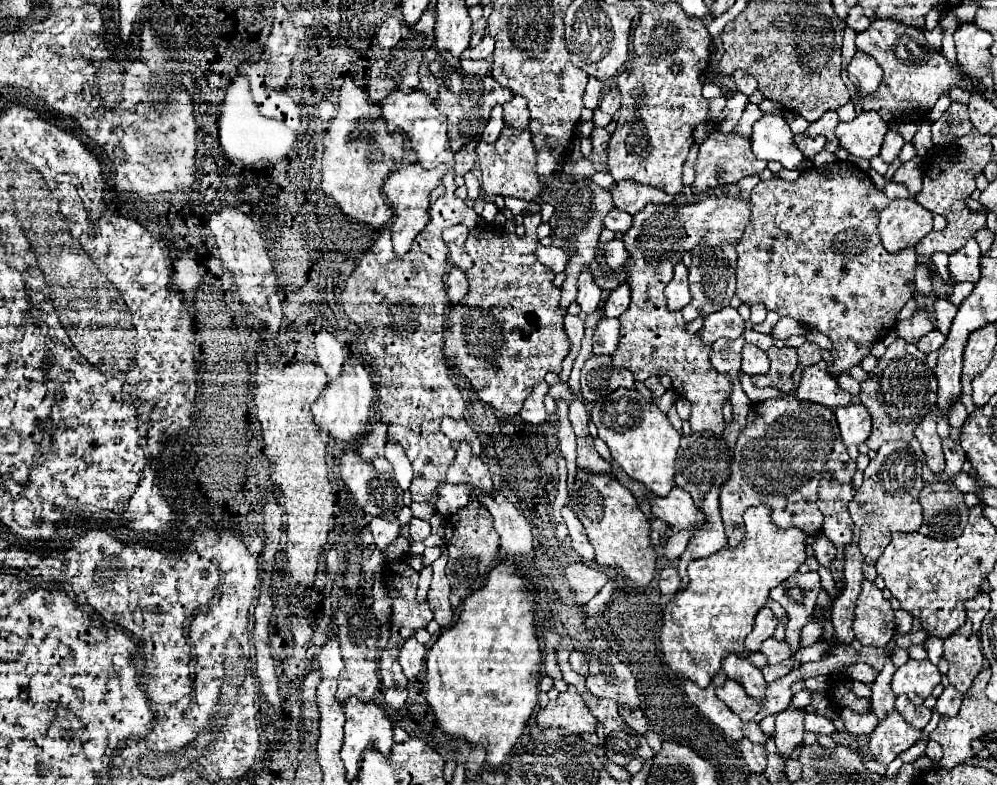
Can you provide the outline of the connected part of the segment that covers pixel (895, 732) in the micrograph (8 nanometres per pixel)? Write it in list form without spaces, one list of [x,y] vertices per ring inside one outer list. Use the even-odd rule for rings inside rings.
[[[893,710],[871,732],[869,748],[871,748],[871,752],[873,752],[873,756],[875,756],[877,762],[889,764],[891,760],[895,760],[901,752],[909,750],[921,738],[923,738],[923,730],[911,728],[903,720],[903,716],[897,710]]]

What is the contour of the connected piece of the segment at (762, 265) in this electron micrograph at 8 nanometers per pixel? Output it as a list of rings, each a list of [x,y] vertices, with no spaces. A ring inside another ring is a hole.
[[[831,162],[831,164],[825,164],[821,168],[817,166],[811,166],[807,168],[799,180],[795,182],[785,182],[785,180],[779,180],[779,178],[773,178],[773,180],[763,180],[759,182],[753,190],[751,190],[751,222],[749,226],[745,228],[745,234],[743,238],[739,240],[737,244],[737,256],[739,256],[739,262],[737,262],[737,296],[741,298],[741,302],[747,302],[747,304],[755,304],[755,302],[761,302],[767,306],[767,310],[773,310],[777,312],[779,316],[791,316],[791,318],[797,318],[799,322],[803,324],[813,324],[817,326],[819,332],[827,334],[829,340],[833,342],[835,350],[831,352],[833,356],[833,364],[831,364],[831,372],[833,374],[841,374],[845,372],[847,368],[853,368],[857,366],[869,352],[871,352],[871,344],[875,340],[881,340],[889,330],[893,330],[895,326],[895,316],[899,314],[899,310],[907,304],[909,298],[915,296],[915,248],[909,246],[905,250],[899,250],[895,254],[887,252],[883,246],[881,246],[881,238],[879,238],[879,232],[877,232],[877,218],[879,218],[879,210],[885,208],[889,204],[889,198],[883,194],[881,188],[877,188],[873,184],[873,180],[869,178],[867,172],[859,170],[855,164],[849,164],[849,162]]]

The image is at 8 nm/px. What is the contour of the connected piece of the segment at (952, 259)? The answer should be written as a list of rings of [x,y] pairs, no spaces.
[[[969,238],[969,242],[953,252],[949,256],[949,274],[953,278],[955,284],[959,282],[977,282],[979,280],[979,258],[981,258],[981,250],[975,238]]]

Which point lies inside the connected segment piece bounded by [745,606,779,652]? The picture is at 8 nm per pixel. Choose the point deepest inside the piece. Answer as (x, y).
(765, 623)

